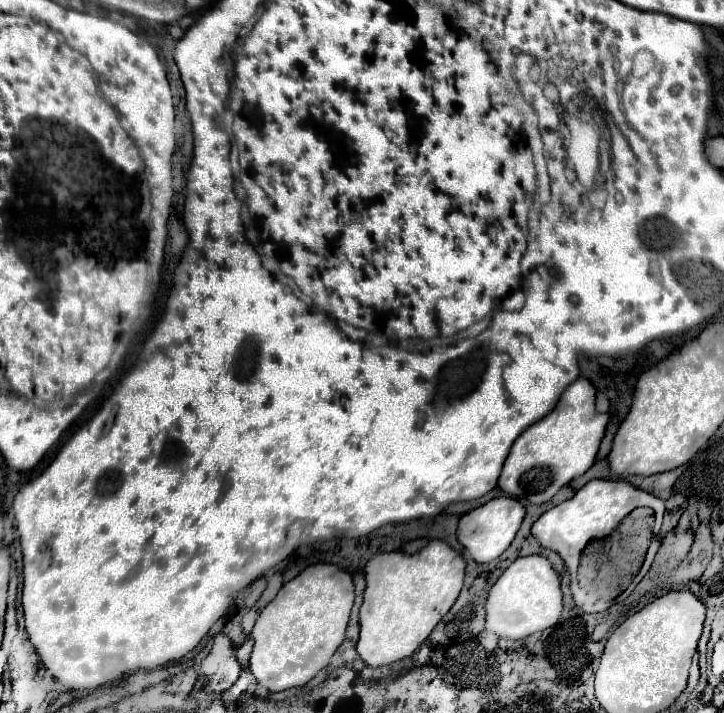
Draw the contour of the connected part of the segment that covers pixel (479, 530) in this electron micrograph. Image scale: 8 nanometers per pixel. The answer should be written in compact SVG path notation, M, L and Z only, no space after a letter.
M496 497L484 503L482 507L466 513L458 523L458 541L466 547L470 557L478 563L488 563L498 559L512 543L516 531L520 529L520 523L526 515L524 505L518 499L512 497Z

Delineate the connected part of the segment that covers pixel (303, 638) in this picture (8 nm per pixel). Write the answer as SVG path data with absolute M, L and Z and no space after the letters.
M316 563L288 581L262 609L252 629L254 651L250 657L250 671L256 681L270 691L306 685L318 671L328 667L330 657L344 641L352 603L352 577L336 565Z

